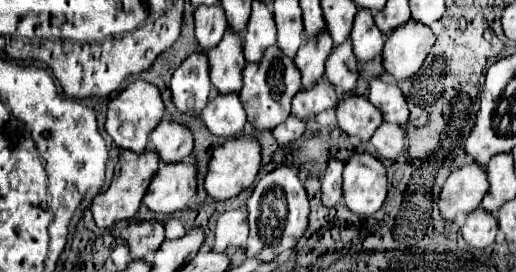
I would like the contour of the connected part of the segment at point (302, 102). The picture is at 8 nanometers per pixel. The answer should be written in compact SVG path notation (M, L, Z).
M322 79L320 83L316 83L316 87L312 87L312 91L308 91L308 95L304 95L304 91L296 93L296 97L292 99L292 115L306 121L320 111L334 109L336 103L336 91L332 91L332 87L328 87L328 81Z

